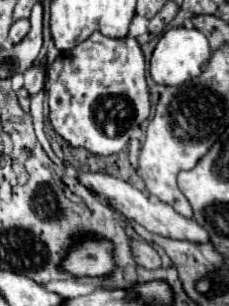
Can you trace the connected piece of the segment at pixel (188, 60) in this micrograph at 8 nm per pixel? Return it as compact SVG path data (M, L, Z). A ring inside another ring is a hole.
M172 28L168 30L160 42L154 48L152 60L150 60L150 76L156 84L164 84L164 86L180 86L192 78L198 78L202 74L202 66L206 64L206 60L210 60L212 50L208 46L206 36L202 36L202 32L198 32L196 28Z

